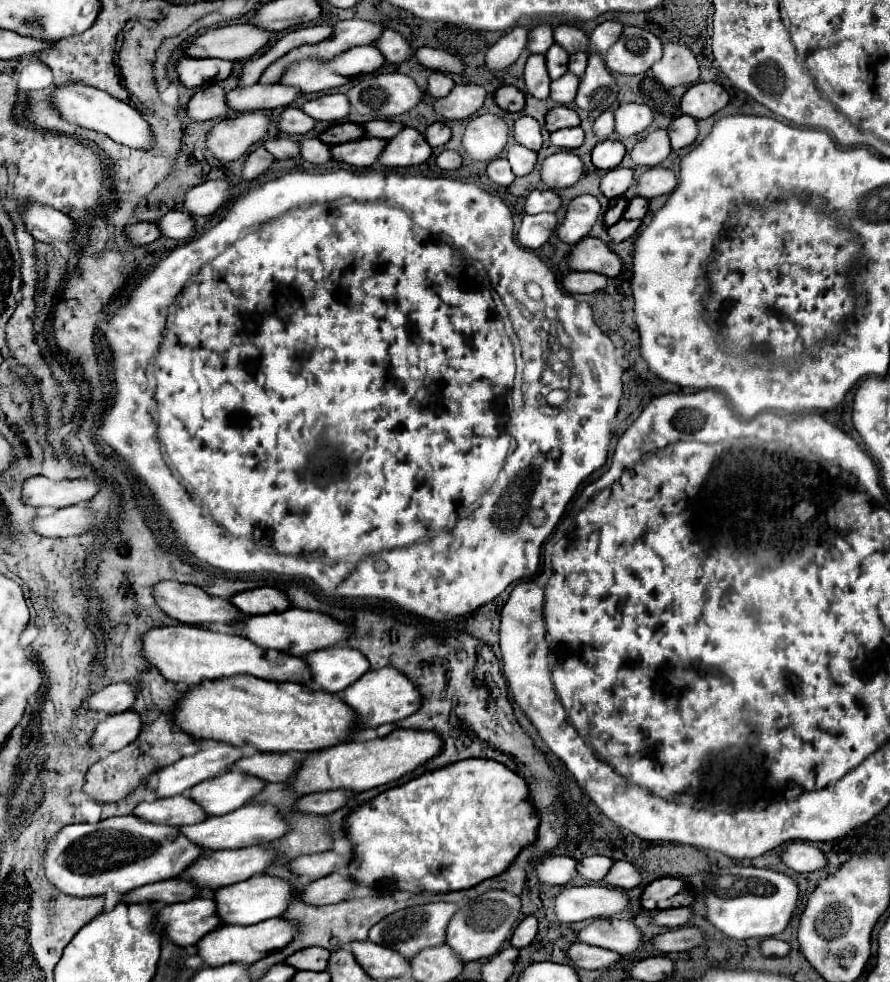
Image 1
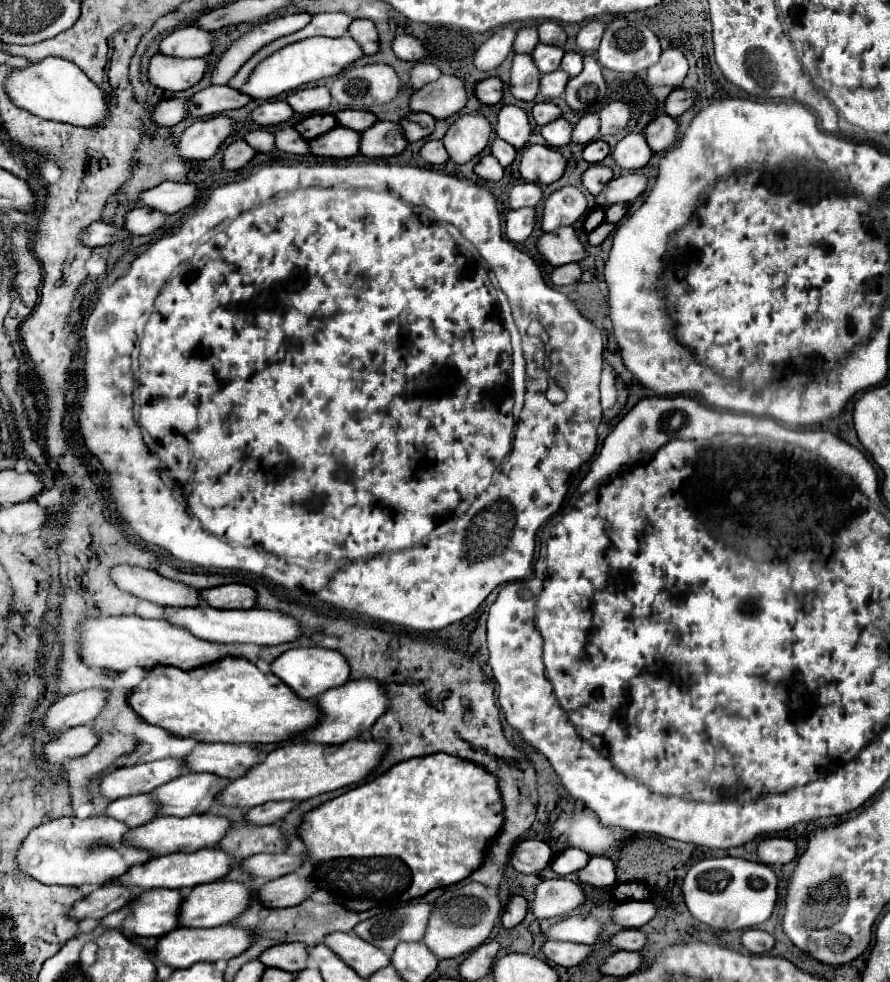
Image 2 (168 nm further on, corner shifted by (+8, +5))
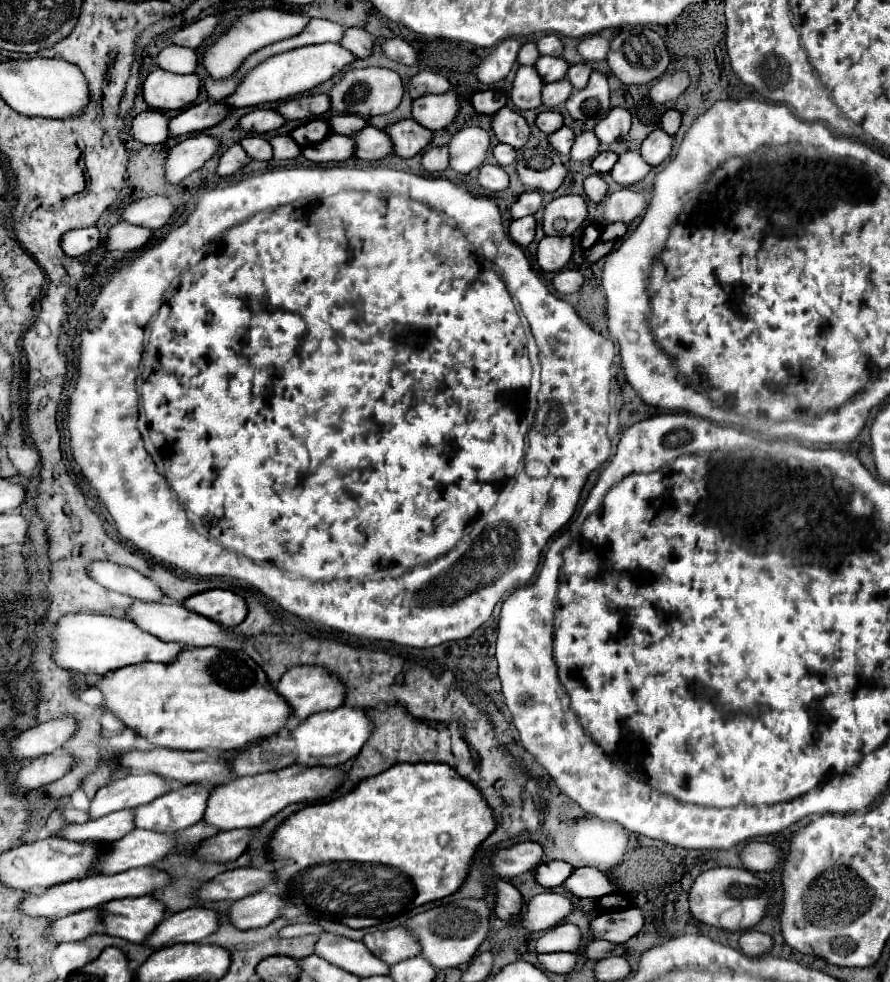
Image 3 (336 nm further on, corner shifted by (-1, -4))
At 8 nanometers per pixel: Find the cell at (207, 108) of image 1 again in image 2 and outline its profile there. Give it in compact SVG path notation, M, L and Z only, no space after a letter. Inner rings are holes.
M171 98L171 100L163 100L155 112L153 112L153 120L161 126L175 126L179 124L183 118L187 118L189 112L189 100L185 98Z

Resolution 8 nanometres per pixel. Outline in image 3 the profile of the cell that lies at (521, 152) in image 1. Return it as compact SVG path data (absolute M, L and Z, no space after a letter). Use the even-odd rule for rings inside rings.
M498 143L494 149L492 149L492 155L494 155L494 159L498 161L498 165L510 165L512 161L514 161L514 157L516 157L516 151L510 147L510 145L506 145L506 143Z

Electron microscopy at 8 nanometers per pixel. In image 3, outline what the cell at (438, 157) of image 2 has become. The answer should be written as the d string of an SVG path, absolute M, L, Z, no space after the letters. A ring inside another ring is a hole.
M434 147L422 155L422 167L426 171L444 171L448 167L448 147Z

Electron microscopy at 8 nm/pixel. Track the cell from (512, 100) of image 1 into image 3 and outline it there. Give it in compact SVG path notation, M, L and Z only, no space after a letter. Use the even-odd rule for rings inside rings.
M488 89L488 91L478 91L470 97L470 103L472 107L478 111L478 113L484 113L484 115L494 115L500 107L506 105L506 93L504 91L498 91L498 89Z

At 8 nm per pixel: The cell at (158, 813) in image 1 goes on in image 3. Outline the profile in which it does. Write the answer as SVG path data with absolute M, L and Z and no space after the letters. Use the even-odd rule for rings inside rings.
M122 809L110 815L104 815L94 821L86 821L80 825L66 825L56 833L56 837L72 839L72 841L92 841L92 843L112 843L122 839L128 831L132 831L132 811Z

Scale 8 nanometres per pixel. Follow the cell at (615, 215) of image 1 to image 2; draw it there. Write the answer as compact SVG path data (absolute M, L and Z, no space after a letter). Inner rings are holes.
M595 208L595 210L591 210L591 212L587 214L583 228L585 228L587 232L591 232L591 230L595 230L603 220L605 220L605 210L603 210L603 208Z

